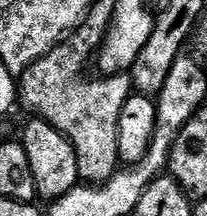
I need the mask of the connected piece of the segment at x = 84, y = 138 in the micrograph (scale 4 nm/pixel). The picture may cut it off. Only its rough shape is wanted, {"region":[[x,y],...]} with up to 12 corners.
{"region":[[129,73],[80,80],[77,74],[40,102],[20,102],[74,146],[80,180],[101,184],[120,164]]}

